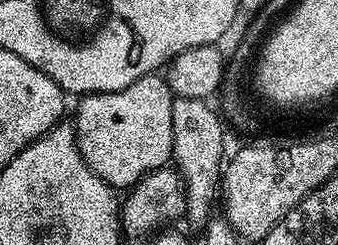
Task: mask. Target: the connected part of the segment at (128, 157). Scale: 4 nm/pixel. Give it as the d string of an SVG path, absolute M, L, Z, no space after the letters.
M162 73L141 76L129 84L129 88L117 92L84 94L78 102L73 117L75 143L85 164L89 164L105 184L113 188L131 188L147 174L172 161L173 95Z

